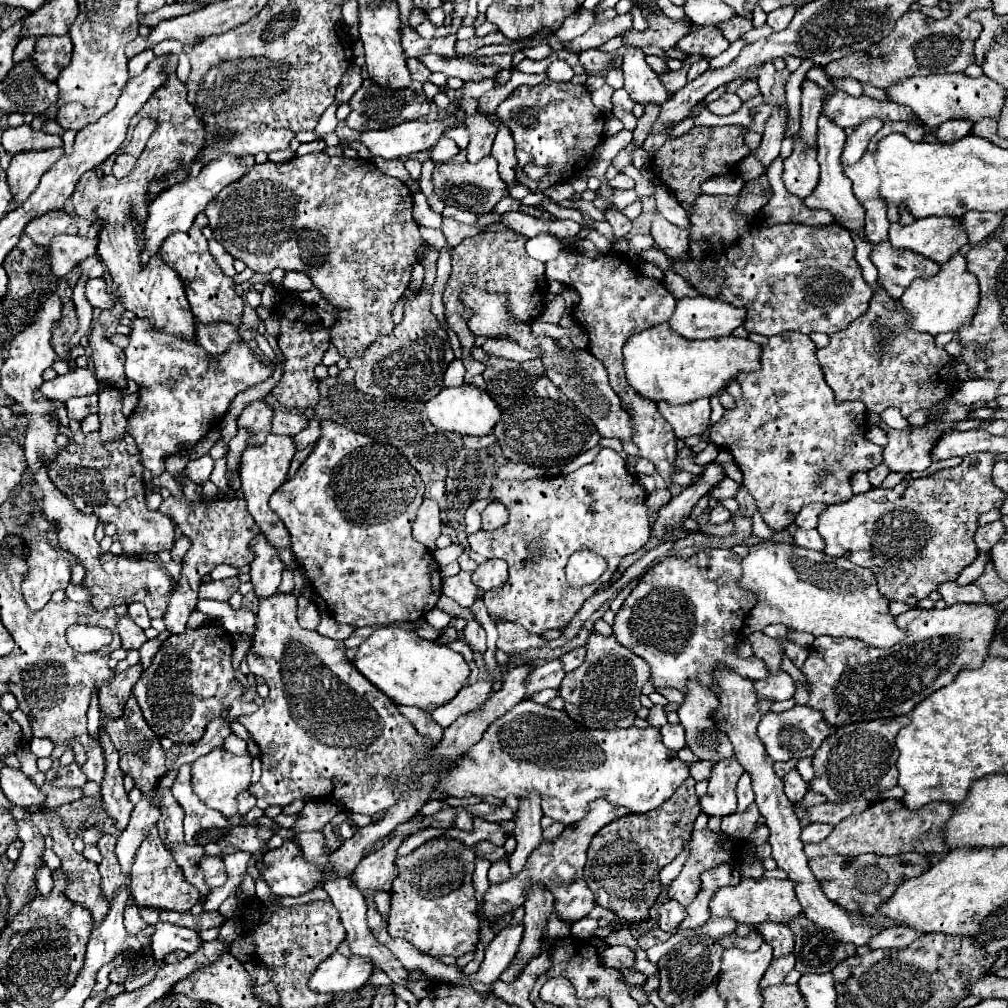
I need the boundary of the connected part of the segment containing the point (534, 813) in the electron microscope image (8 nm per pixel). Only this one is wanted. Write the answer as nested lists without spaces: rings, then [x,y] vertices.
[[[525,799],[525,803],[519,803],[519,811],[515,817],[515,833],[517,835],[517,847],[509,855],[509,867],[513,875],[523,873],[529,855],[539,847],[541,843],[541,807],[537,799]]]

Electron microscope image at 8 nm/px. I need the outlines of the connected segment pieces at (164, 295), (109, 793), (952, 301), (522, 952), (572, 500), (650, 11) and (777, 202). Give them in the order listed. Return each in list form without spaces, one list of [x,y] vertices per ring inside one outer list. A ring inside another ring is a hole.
[[[173,57],[173,75],[169,75],[169,83],[165,89],[159,89],[151,95],[151,99],[130,121],[129,132],[141,119],[151,118],[157,121],[157,129],[149,139],[146,148],[138,159],[138,163],[129,177],[115,179],[111,173],[113,157],[109,157],[101,169],[89,171],[77,183],[71,201],[75,215],[87,219],[91,223],[101,221],[99,227],[99,243],[97,255],[101,257],[103,265],[109,269],[113,277],[113,295],[119,303],[133,311],[137,317],[149,317],[153,327],[161,331],[169,331],[181,335],[183,339],[193,339],[193,313],[185,299],[183,283],[171,267],[165,267],[161,255],[153,255],[147,265],[141,265],[141,251],[145,249],[145,231],[143,223],[149,211],[149,187],[155,181],[167,181],[169,173],[191,165],[197,155],[205,149],[205,127],[203,121],[195,115],[193,107],[187,103],[185,85],[175,75],[177,57]]]
[[[101,731],[101,747],[105,753],[105,783],[101,783],[101,797],[103,797],[103,809],[113,819],[115,827],[123,831],[129,823],[129,813],[133,805],[127,799],[127,793],[123,789],[123,775],[117,767],[117,751],[113,743],[109,743],[109,737],[105,731]]]
[[[959,253],[945,263],[945,267],[939,269],[939,273],[933,279],[917,279],[905,295],[899,299],[899,307],[905,311],[907,327],[919,333],[939,335],[939,333],[959,333],[963,325],[969,325],[973,321],[973,315],[979,305],[979,283],[975,275],[971,275],[965,267],[965,257]]]
[[[529,887],[525,891],[525,917],[523,917],[523,941],[519,945],[519,953],[515,957],[515,961],[501,973],[499,979],[511,983],[525,967],[525,963],[529,963],[533,957],[539,955],[541,951],[541,939],[543,939],[543,929],[547,923],[549,913],[553,911],[553,903],[555,897],[551,895],[551,891],[547,891],[545,887]]]
[[[601,449],[595,461],[589,465],[579,467],[577,471],[569,475],[561,475],[555,479],[535,477],[529,481],[501,481],[495,477],[493,483],[495,497],[509,509],[509,521],[505,527],[497,531],[477,531],[467,537],[471,551],[477,551],[479,555],[487,559],[503,559],[509,565],[509,579],[503,587],[487,591],[483,595],[485,607],[489,617],[497,621],[509,621],[523,625],[527,631],[535,635],[543,635],[547,629],[563,629],[573,619],[573,615],[581,609],[581,605],[596,593],[601,583],[609,581],[619,565],[619,561],[641,549],[649,539],[649,519],[647,519],[647,507],[645,507],[645,489],[629,471],[625,461],[613,451],[613,449]],[[579,549],[593,549],[599,555],[603,555],[609,563],[605,575],[597,581],[583,587],[569,587],[565,583],[565,563],[573,551]]]
[[[647,1],[641,3],[641,9],[643,9],[643,15],[649,23],[649,29],[645,29],[645,31],[635,31],[635,29],[625,31],[623,33],[625,45],[633,45],[633,47],[655,45],[655,47],[661,47],[661,49],[669,49],[677,43],[677,39],[681,39],[685,35],[685,27],[691,25],[689,17],[673,21],[661,9],[649,7]]]
[[[779,156],[769,166],[766,175],[773,189],[769,203],[763,207],[763,223],[805,223],[805,225],[829,225],[833,223],[833,215],[825,209],[809,209],[801,199],[793,199],[793,195],[785,189],[782,180],[783,159]]]

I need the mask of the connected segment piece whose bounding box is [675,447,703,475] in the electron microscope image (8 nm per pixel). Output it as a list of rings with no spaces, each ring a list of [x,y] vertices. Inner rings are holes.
[[[681,449],[679,453],[677,453],[677,461],[675,461],[675,467],[679,469],[679,471],[687,471],[687,473],[693,473],[693,475],[697,475],[697,473],[701,473],[703,471],[703,467],[699,467],[699,465],[695,465],[693,463],[693,457],[695,457],[695,453],[691,451],[691,449]]]

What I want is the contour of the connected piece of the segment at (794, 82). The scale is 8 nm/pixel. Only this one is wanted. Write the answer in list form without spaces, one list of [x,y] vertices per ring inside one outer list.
[[[803,59],[800,67],[791,73],[786,83],[786,101],[788,104],[789,120],[784,137],[796,134],[800,129],[801,83],[805,80],[805,73],[814,66],[811,59]]]

